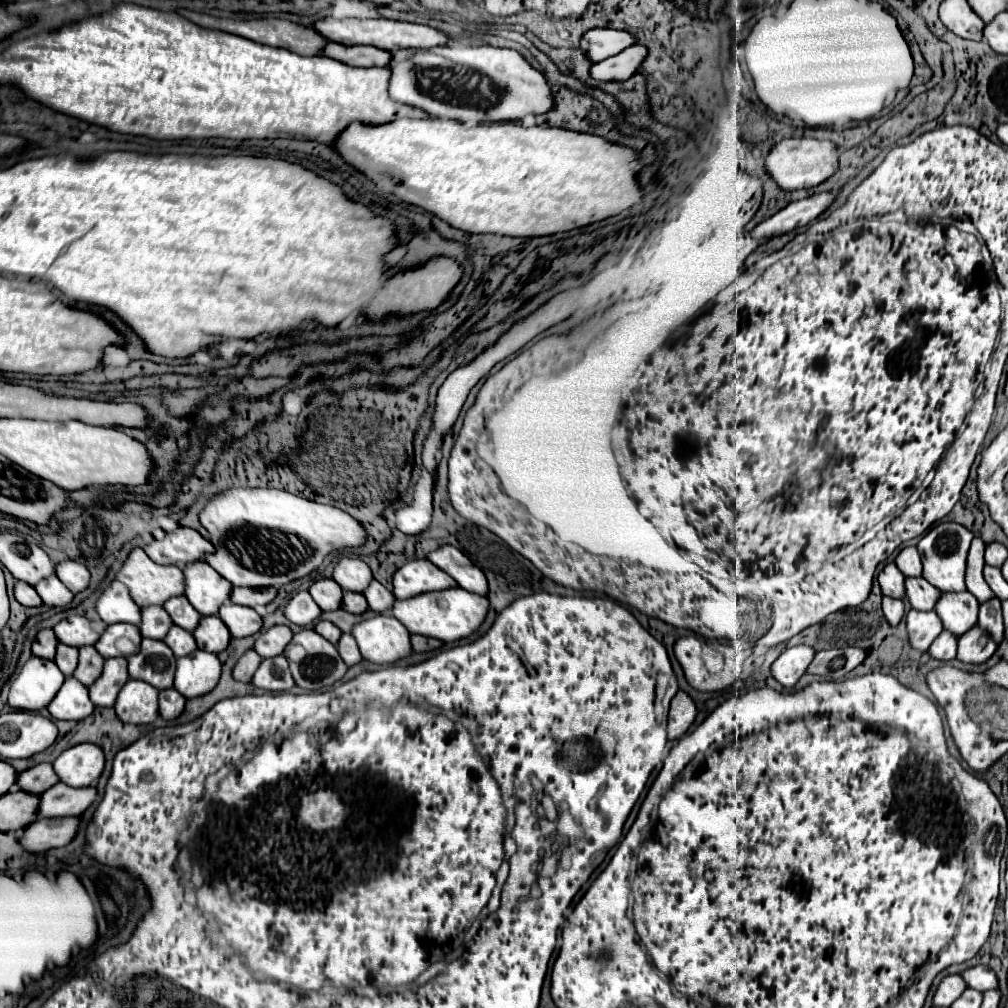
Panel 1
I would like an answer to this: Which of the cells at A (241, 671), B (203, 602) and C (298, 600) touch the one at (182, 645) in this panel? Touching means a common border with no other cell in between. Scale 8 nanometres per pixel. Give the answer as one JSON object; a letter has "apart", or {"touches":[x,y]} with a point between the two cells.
{"A":"apart","B":"apart","C":"apart"}

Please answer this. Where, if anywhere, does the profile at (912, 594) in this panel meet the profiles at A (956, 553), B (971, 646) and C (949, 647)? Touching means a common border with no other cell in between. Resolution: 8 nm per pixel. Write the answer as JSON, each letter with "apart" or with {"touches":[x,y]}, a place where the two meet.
{"A":{"touches":[930,584]},"B":"apart","C":"apart"}

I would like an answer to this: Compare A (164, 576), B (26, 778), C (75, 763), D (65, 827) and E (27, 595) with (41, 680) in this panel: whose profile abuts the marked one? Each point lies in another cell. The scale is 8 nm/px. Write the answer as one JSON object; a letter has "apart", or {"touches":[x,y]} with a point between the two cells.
{"A":"apart","B":"apart","C":"apart","D":"apart","E":"apart"}

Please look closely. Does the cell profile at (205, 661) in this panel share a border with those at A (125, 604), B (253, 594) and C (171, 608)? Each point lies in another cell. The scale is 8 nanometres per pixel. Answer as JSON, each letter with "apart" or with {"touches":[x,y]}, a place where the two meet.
{"A":"apart","B":"apart","C":"apart"}

